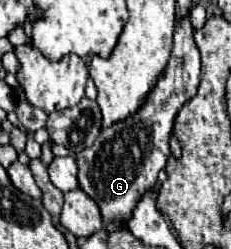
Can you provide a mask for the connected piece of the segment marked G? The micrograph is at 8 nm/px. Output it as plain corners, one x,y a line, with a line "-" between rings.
186,18
186,20
176,24
172,58
170,58
170,62
166,66
164,78
160,78
158,84
154,86
154,90
148,94
146,104
134,116
130,116
130,118
126,118
126,120
122,120
118,124
112,124
110,128
104,128
90,148
86,148
86,150
76,154
80,188
92,200
96,200
104,220
126,222
130,218
134,206
142,198
142,194
156,182
158,172
166,166
166,158
170,156
170,136
172,136
172,130
174,130
174,124
176,124
178,108
182,108
182,104
186,104
186,100
194,98
194,92
198,90
198,82
200,82
200,52
198,52
196,44
194,44
194,38
192,38
190,20

